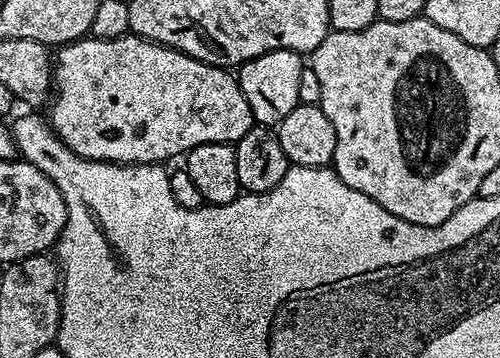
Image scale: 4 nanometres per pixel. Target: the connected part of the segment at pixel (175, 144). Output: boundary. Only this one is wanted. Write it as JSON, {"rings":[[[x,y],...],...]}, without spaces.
{"rings":[[[86,35],[80,41],[70,41],[56,50],[55,64],[51,69],[51,81],[55,86],[51,102],[53,106],[47,112],[47,120],[57,132],[57,138],[75,155],[86,157],[89,161],[114,161],[117,165],[155,165],[169,163],[172,157],[180,158],[190,153],[195,147],[207,143],[223,143],[228,145],[243,139],[249,129],[254,128],[255,122],[251,115],[251,107],[247,107],[247,99],[243,99],[243,91],[239,87],[236,76],[228,68],[219,65],[208,65],[205,61],[195,59],[191,55],[181,53],[169,45],[160,45],[158,41],[148,41],[146,37],[124,35],[115,38],[97,38]]]}

